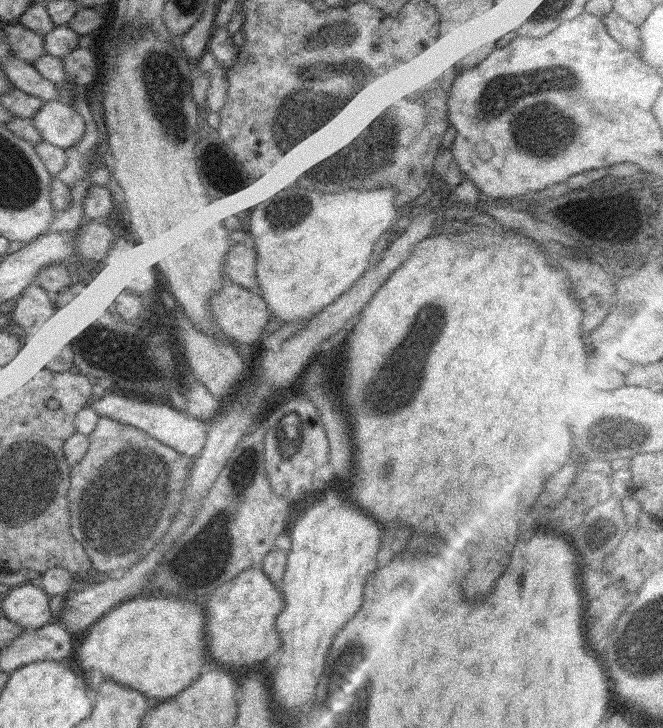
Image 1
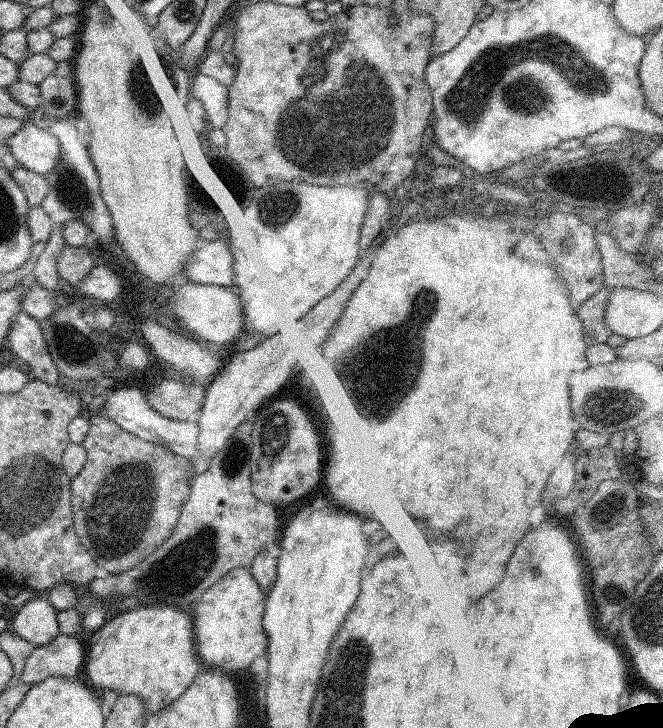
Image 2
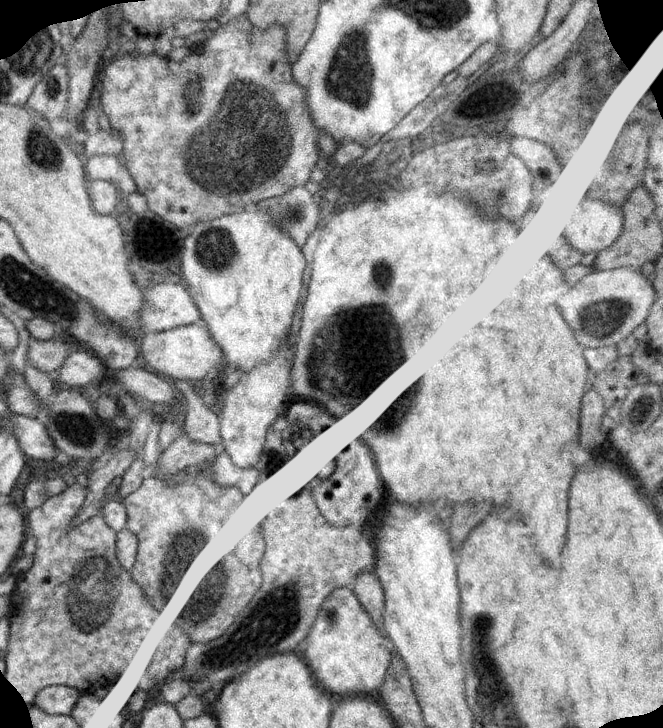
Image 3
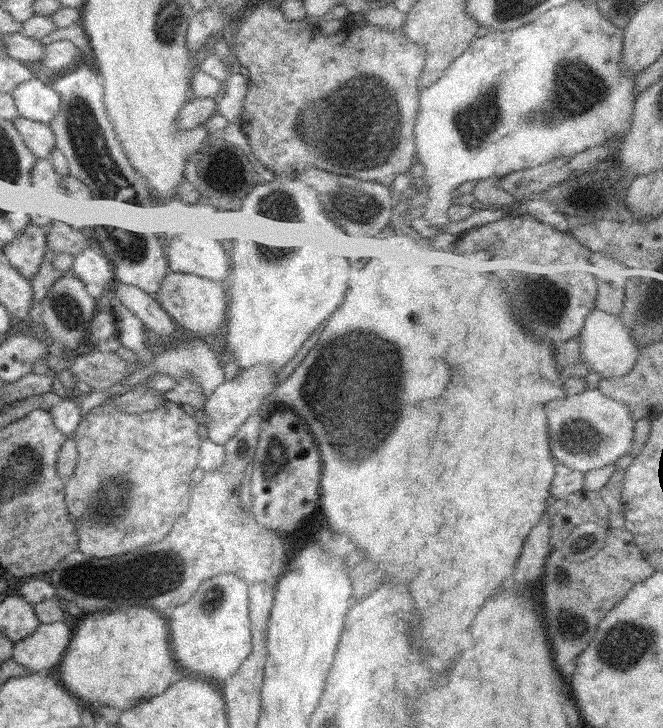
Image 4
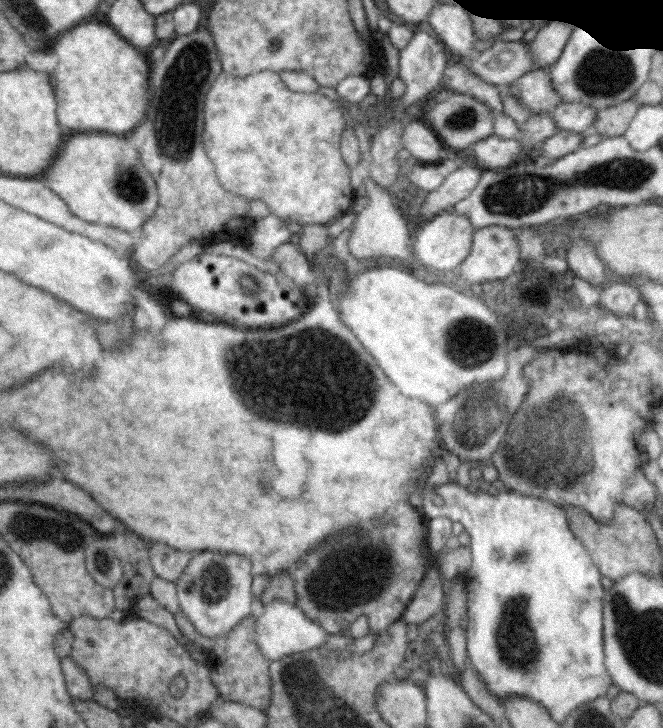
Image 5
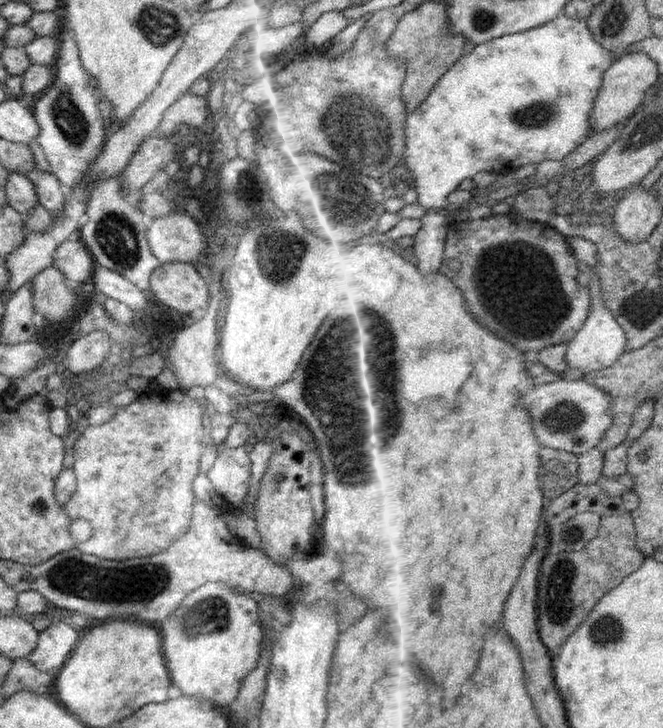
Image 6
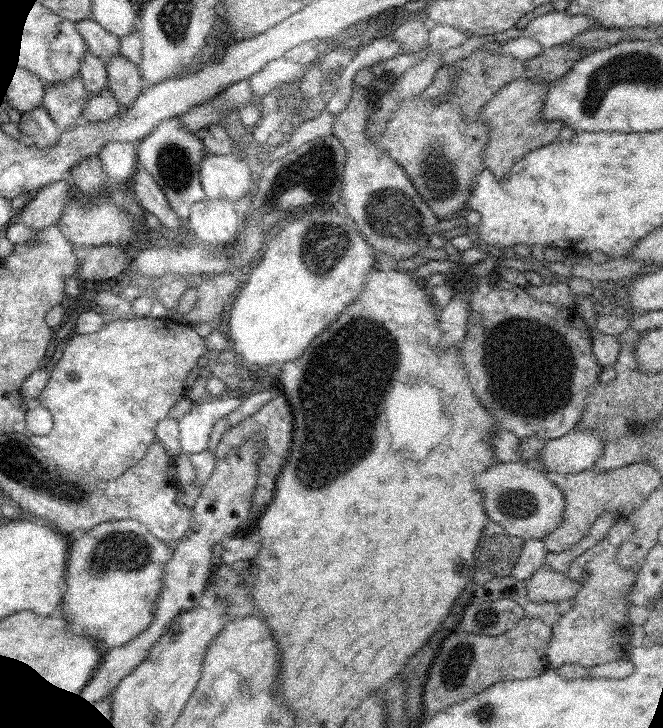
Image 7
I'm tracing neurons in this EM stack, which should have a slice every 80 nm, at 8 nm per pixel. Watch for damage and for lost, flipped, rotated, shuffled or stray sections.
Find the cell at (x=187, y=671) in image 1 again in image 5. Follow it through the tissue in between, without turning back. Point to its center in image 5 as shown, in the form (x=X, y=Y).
(x=102, y=86)

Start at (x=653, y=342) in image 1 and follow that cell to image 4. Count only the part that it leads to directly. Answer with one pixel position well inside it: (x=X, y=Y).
(x=606, y=345)

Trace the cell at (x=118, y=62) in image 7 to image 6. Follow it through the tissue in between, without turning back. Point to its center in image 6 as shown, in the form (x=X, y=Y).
(x=48, y=194)

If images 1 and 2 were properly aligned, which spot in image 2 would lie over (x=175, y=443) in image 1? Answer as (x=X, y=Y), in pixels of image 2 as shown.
(x=168, y=444)

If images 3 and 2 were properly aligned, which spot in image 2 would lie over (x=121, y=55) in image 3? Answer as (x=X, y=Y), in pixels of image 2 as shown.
(x=264, y=2)

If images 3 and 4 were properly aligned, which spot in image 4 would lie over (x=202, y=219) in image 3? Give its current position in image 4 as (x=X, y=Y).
(x=281, y=172)

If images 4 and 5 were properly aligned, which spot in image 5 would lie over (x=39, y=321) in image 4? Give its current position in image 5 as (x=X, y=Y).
(x=451, y=94)

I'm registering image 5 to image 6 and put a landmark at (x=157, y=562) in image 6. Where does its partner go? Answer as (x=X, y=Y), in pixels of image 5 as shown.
(x=190, y=146)

